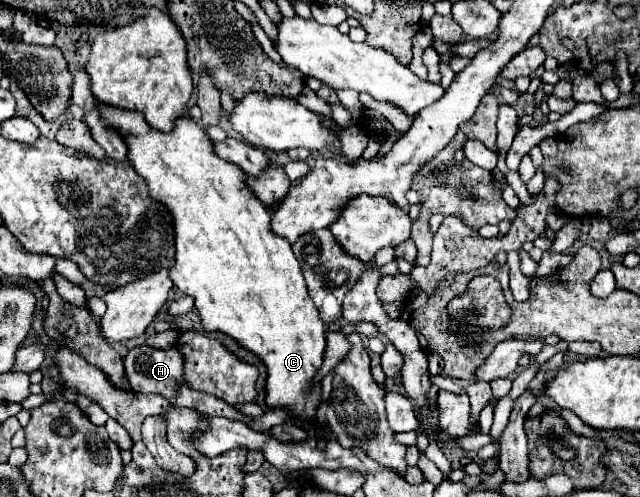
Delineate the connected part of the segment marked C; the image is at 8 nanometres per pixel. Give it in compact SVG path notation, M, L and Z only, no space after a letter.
M98 104L100 114L114 126L128 144L128 160L134 170L146 180L150 196L168 206L174 218L176 230L176 264L170 270L170 278L178 290L194 298L194 308L202 318L206 332L224 332L232 336L242 348L256 354L268 372L266 378L266 406L286 408L288 418L300 420L304 428L318 424L316 410L322 402L322 384L314 384L324 350L326 350L326 324L320 318L312 298L308 296L300 262L296 260L292 246L284 238L276 238L270 230L270 210L248 190L244 184L244 172L218 158L204 128L192 118L182 116L170 134L150 128L144 116L130 110Z

